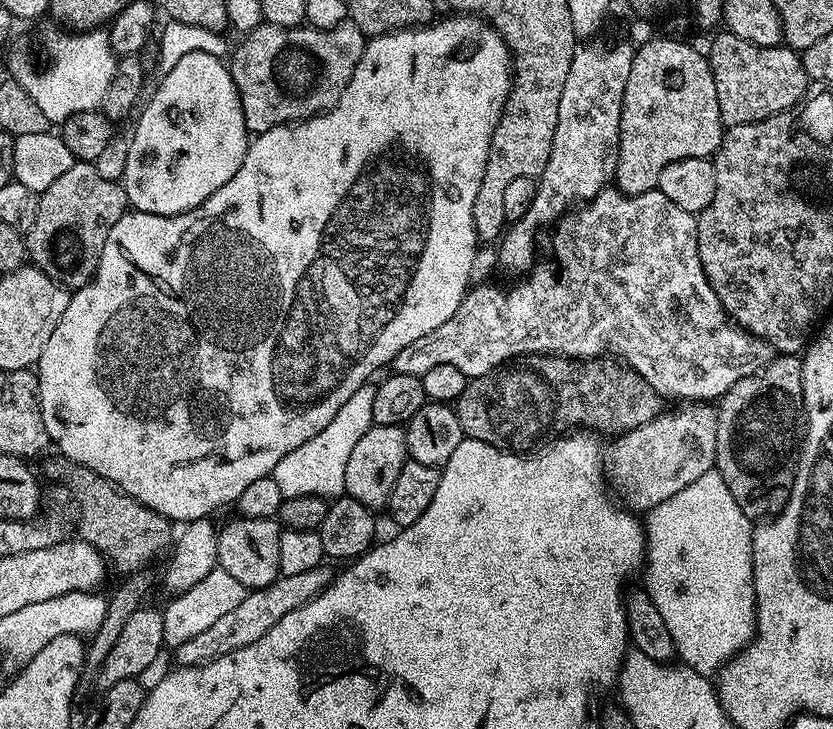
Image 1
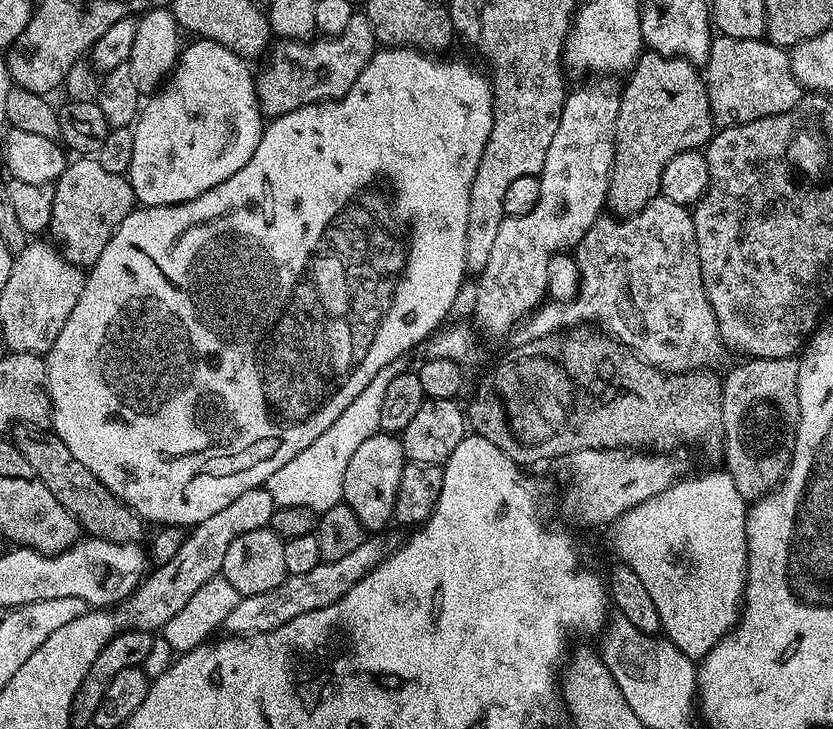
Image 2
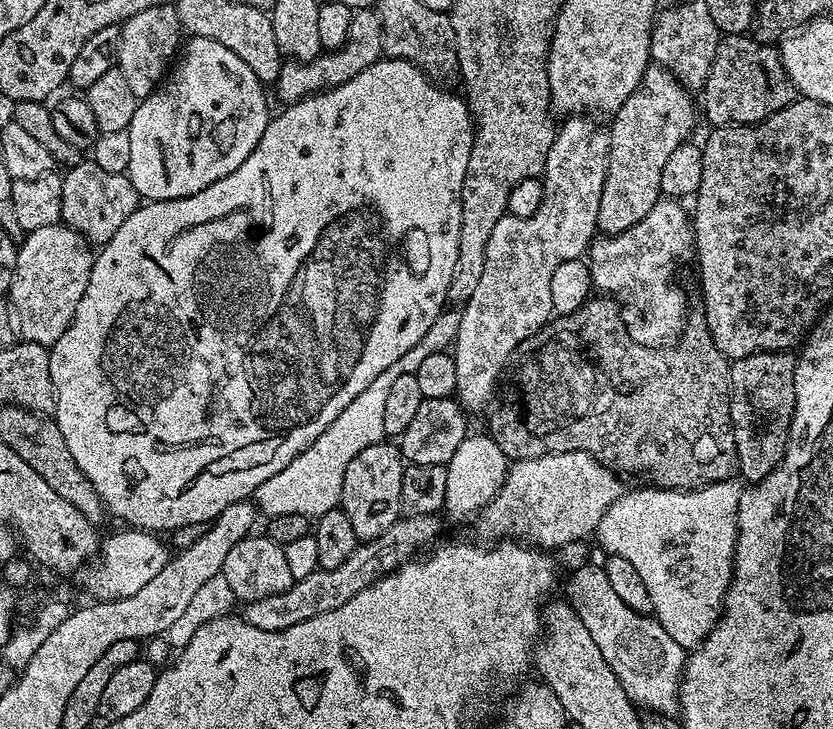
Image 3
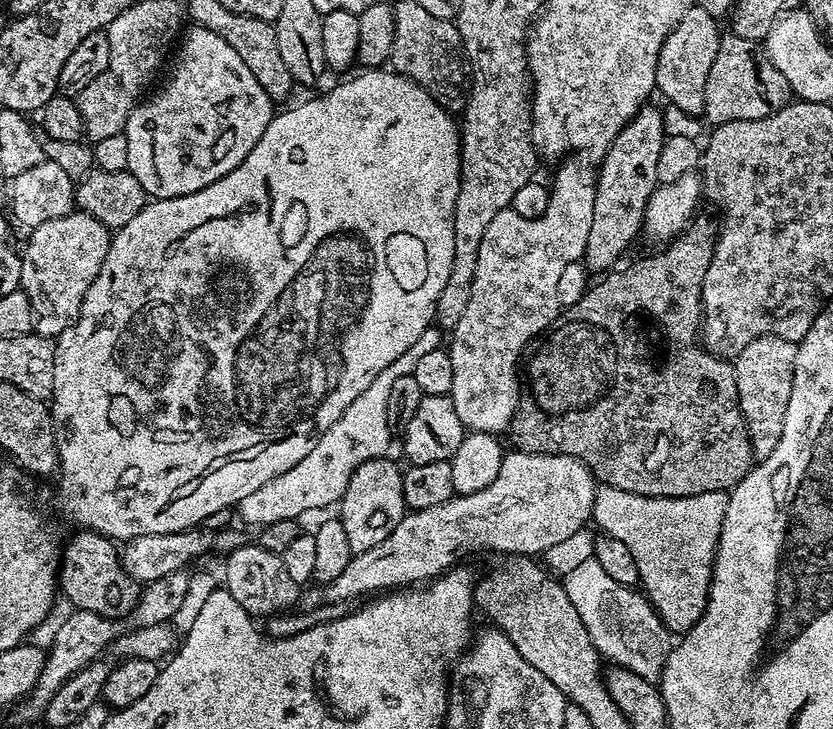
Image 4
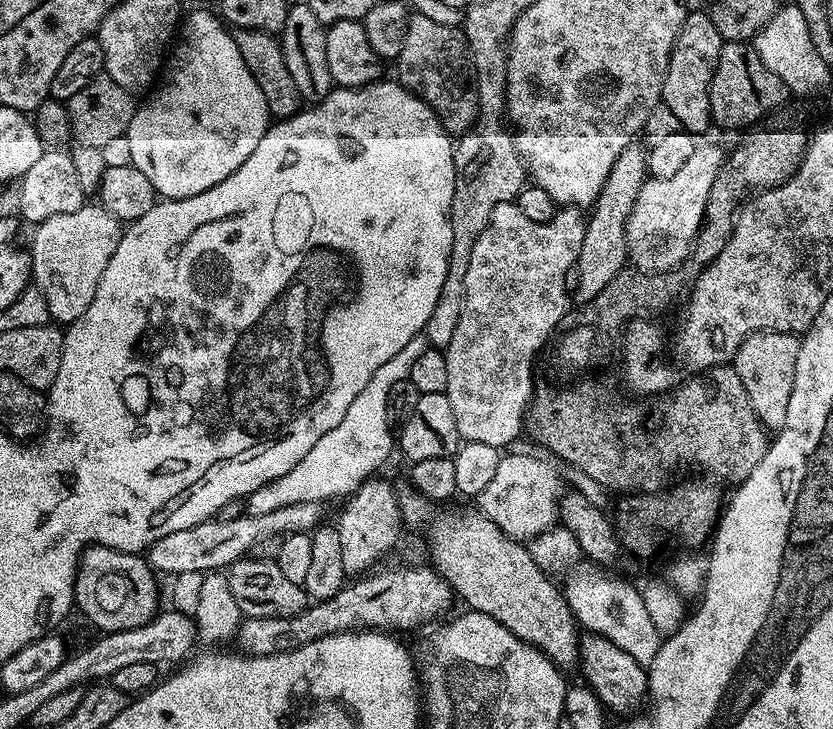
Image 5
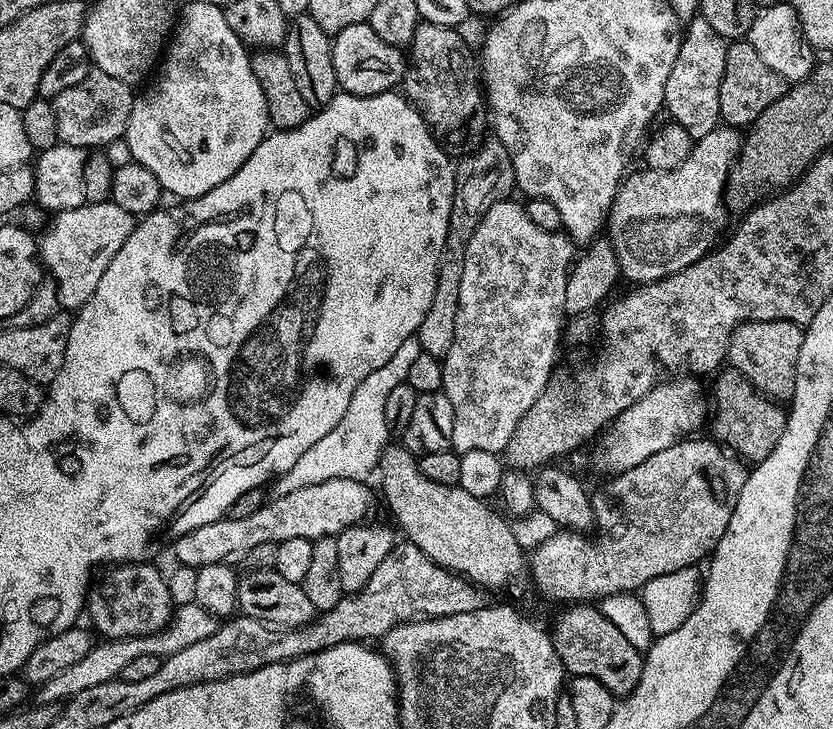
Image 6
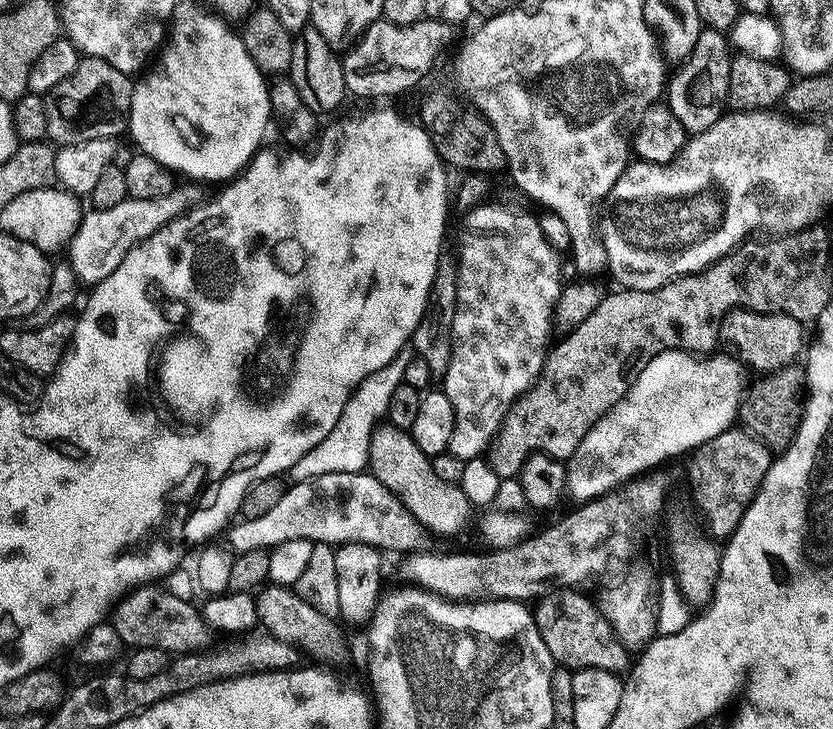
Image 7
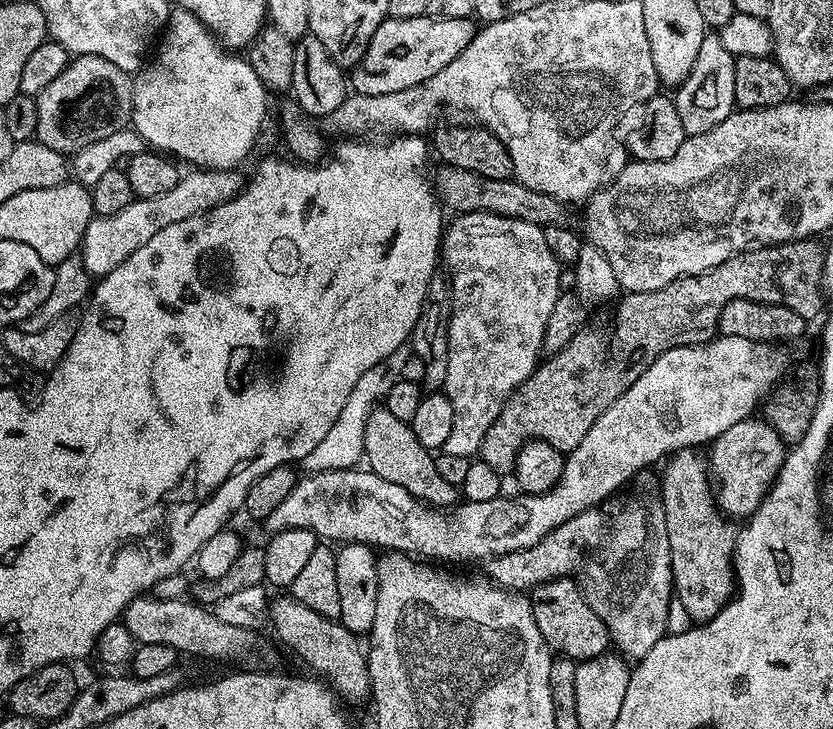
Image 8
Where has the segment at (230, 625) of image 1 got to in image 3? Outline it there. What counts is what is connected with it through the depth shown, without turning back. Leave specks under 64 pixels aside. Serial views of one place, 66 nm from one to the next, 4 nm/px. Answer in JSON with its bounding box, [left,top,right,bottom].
[242,514,440,632]

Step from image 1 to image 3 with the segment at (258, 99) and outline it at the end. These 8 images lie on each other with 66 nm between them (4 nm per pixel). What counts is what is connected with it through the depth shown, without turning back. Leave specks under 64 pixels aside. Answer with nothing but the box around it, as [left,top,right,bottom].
[274,7,384,105]

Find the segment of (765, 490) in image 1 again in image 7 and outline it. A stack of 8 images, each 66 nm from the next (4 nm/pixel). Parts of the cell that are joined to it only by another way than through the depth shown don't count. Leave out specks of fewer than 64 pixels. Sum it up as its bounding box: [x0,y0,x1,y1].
[720,308,805,374]

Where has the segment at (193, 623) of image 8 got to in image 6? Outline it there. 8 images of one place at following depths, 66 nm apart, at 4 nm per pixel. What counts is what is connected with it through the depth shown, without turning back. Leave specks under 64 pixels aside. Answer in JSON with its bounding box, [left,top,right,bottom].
[86,562,174,640]

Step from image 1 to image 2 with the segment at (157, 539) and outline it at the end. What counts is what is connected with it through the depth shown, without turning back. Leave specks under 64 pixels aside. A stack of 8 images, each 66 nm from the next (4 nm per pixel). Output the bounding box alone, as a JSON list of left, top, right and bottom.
[14,426,145,544]

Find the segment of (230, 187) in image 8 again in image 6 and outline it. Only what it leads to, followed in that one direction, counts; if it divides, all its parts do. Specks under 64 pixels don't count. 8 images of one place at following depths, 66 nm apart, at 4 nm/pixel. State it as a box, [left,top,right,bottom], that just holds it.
[39,202,134,310]

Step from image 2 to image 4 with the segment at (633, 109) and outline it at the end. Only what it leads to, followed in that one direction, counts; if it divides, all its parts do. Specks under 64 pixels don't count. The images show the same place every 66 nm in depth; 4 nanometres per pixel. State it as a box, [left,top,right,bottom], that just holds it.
[582,106,666,274]

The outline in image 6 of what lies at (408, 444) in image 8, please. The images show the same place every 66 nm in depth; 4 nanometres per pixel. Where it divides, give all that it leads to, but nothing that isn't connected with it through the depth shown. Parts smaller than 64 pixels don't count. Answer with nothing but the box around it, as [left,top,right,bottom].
[378,446,526,590]

